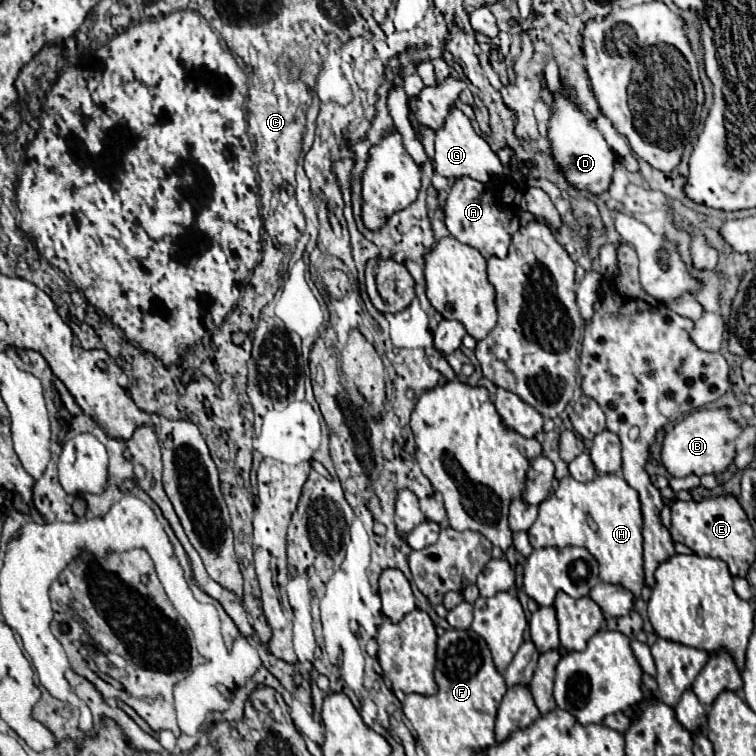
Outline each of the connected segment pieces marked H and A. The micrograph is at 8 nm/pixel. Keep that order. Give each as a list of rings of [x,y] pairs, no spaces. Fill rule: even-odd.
[[[606,474],[596,476],[590,482],[576,482],[572,476],[560,480],[554,494],[550,494],[538,510],[538,518],[528,530],[528,538],[532,548],[548,548],[548,546],[580,546],[586,548],[600,564],[600,580],[608,584],[624,586],[640,598],[644,588],[642,574],[642,508],[640,496],[622,476]],[[588,518],[594,520],[596,530],[590,528]]]
[[[468,176],[458,178],[454,182],[454,186],[450,188],[446,206],[444,206],[444,214],[446,214],[446,228],[450,230],[450,234],[458,242],[476,248],[484,258],[488,258],[492,254],[506,256],[508,240],[520,226],[518,214],[514,214],[510,208],[504,208],[496,200],[496,196],[492,194],[492,188],[488,184],[480,184]]]

